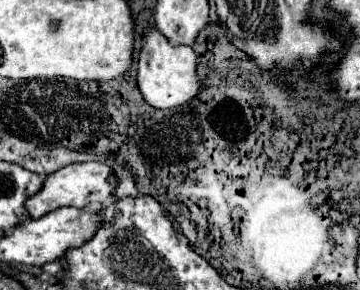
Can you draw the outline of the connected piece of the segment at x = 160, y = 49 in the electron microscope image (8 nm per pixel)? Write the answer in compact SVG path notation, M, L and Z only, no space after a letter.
M148 31L138 61L138 87L144 101L156 109L172 109L194 99L200 93L196 65L196 53L190 47L170 47L160 31Z

